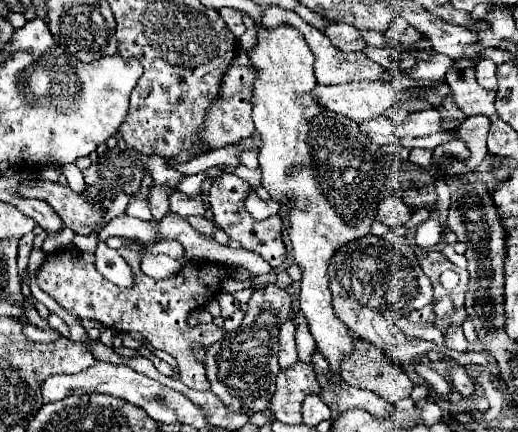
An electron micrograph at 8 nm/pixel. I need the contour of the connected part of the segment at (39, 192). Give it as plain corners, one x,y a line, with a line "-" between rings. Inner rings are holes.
32,179
26,183
18,183
16,191
20,197
42,199
48,205
52,205
54,211
64,221
64,225
70,227
78,235
90,235
100,223
102,215
106,213
106,209
98,211
96,207
88,205
88,201
80,193
74,193
70,187
44,181
44,179

